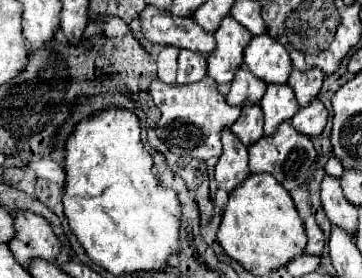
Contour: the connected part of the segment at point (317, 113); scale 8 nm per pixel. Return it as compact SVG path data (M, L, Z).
M316 98L314 102L310 102L310 106L302 106L290 122L300 134L318 136L324 130L326 120L328 120L328 112L326 112L324 104Z

